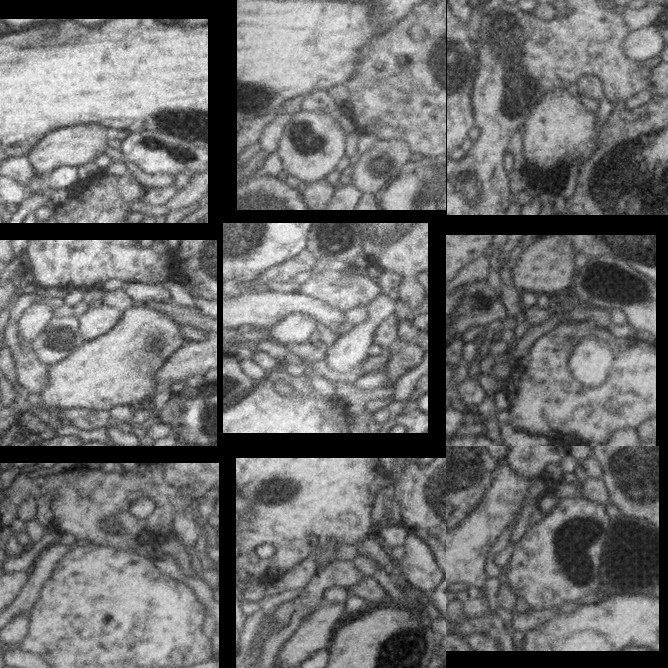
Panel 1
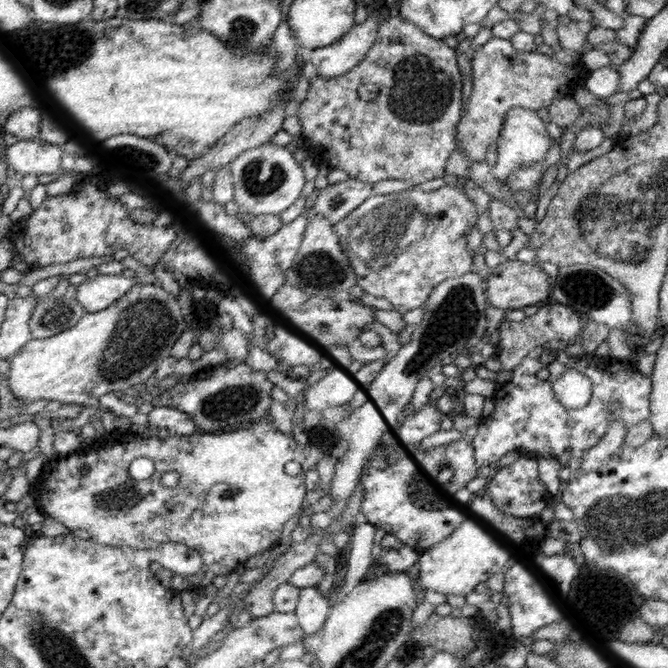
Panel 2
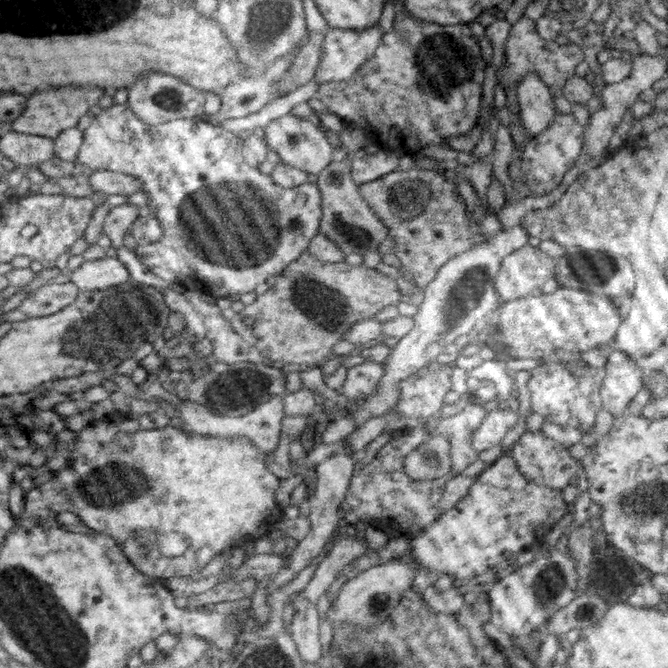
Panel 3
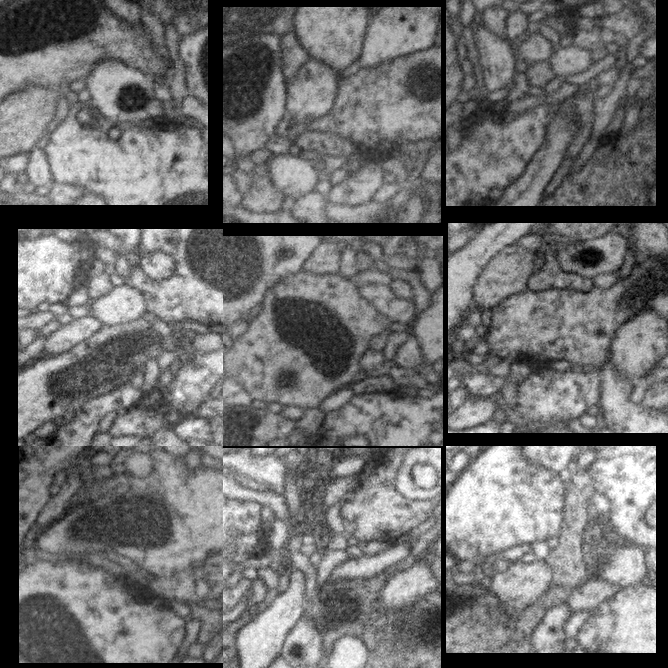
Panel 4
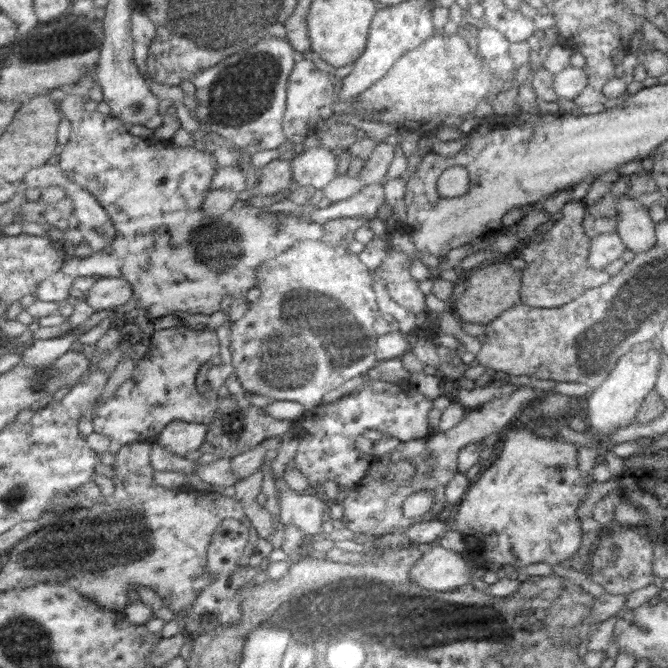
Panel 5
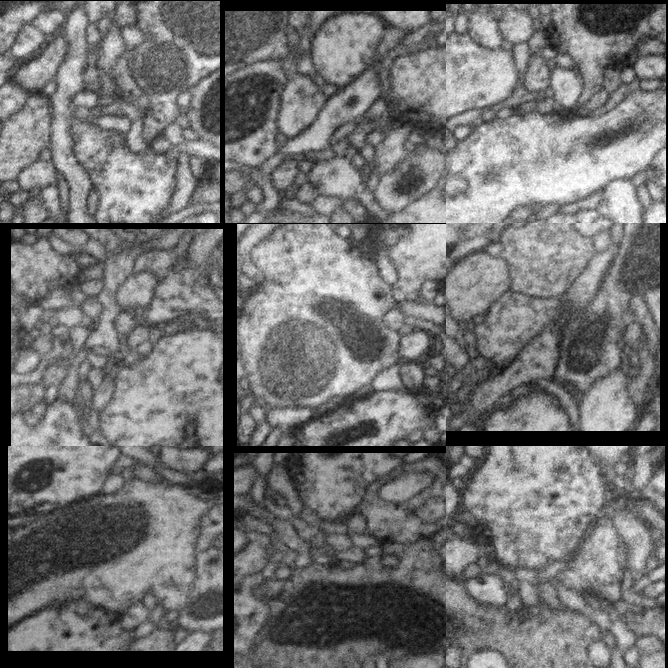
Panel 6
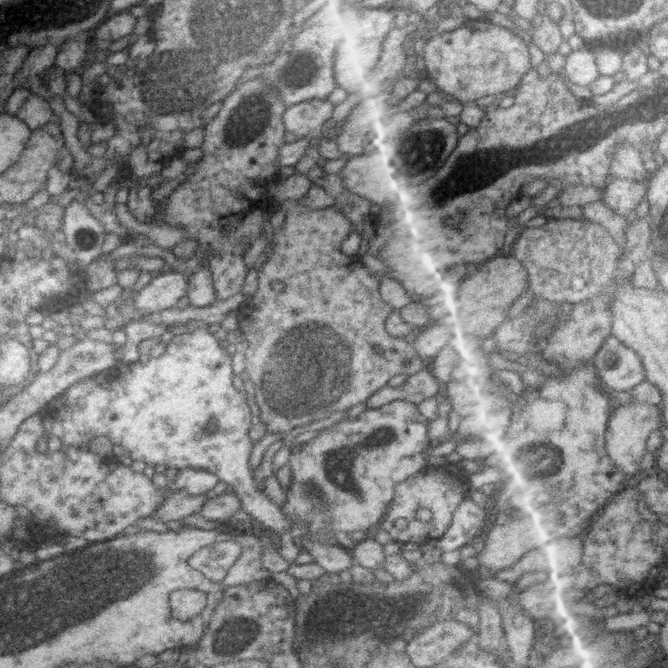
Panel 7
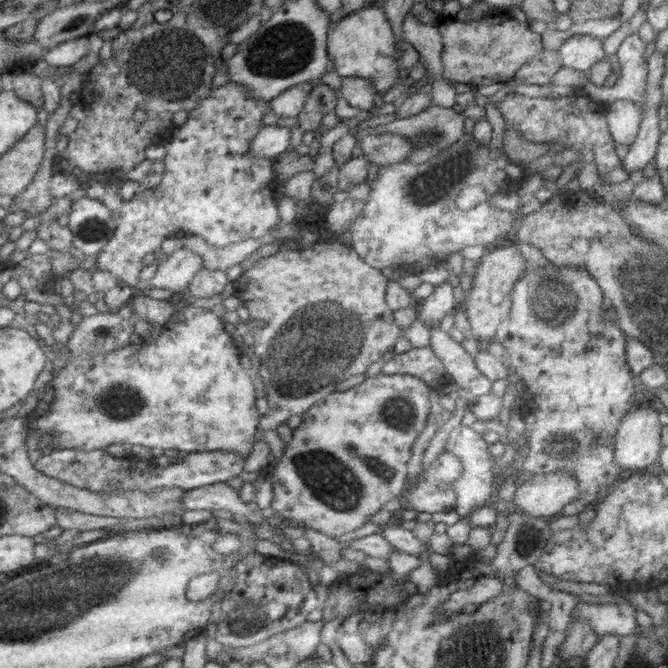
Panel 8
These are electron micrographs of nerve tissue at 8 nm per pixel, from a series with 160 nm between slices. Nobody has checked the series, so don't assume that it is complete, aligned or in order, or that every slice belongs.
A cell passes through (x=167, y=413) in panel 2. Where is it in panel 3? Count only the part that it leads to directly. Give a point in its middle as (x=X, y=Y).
(x=262, y=426)

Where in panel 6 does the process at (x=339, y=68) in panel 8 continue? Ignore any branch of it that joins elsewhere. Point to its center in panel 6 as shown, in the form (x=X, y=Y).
(x=342, y=48)

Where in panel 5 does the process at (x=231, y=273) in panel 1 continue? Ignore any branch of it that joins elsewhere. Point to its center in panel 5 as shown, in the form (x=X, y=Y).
(x=178, y=261)

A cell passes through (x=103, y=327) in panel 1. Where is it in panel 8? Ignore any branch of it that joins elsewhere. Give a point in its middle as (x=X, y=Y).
(x=175, y=275)

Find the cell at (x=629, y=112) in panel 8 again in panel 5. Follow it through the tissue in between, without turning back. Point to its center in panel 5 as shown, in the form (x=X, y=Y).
(x=635, y=226)

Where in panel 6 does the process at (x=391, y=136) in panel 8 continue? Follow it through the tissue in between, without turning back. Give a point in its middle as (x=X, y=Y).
(x=338, y=178)

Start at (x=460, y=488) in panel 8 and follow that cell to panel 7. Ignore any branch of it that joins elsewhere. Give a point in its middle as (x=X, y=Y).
(x=468, y=520)

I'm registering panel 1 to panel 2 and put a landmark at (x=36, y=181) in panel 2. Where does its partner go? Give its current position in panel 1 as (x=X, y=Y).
(x=19, y=215)

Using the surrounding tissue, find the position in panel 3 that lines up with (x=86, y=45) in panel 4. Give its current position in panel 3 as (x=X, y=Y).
(x=121, y=34)

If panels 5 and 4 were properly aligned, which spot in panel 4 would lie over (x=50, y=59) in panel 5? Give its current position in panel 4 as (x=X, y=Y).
(x=34, y=41)

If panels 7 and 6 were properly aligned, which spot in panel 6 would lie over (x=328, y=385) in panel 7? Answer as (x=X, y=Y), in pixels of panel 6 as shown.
(x=316, y=374)

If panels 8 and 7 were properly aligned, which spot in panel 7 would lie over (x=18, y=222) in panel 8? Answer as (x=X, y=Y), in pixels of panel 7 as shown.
(x=17, y=231)

